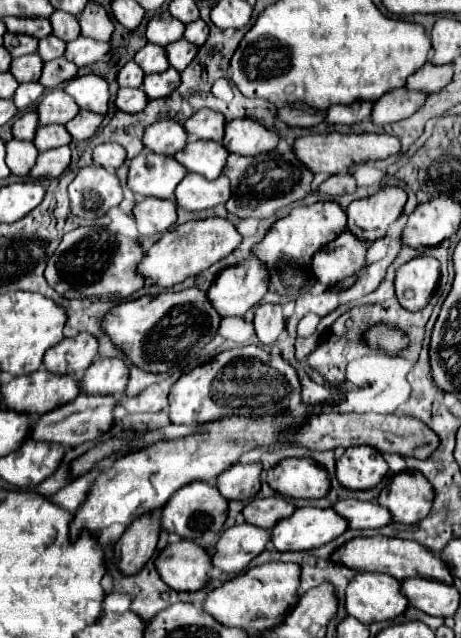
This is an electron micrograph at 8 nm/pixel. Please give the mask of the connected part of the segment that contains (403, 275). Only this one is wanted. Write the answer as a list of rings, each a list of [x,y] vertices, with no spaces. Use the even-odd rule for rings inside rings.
[[[414,257],[396,271],[396,297],[408,311],[428,305],[440,279],[440,263],[434,257]]]

